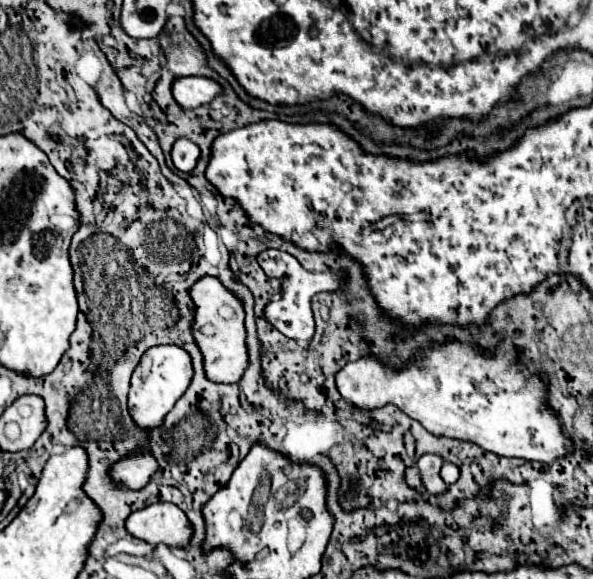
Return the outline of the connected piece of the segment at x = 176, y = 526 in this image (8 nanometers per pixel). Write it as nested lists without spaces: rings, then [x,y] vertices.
[[[170,502],[150,504],[142,510],[132,512],[126,522],[126,530],[150,544],[166,544],[166,546],[186,546],[192,536],[190,522],[186,522],[186,514]]]

